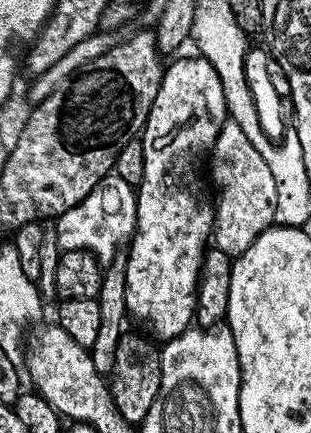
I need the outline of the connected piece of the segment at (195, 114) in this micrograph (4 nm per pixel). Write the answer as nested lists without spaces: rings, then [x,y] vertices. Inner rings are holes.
[[[201,54],[188,57],[184,59],[171,59],[169,63],[165,65],[162,73],[162,85],[160,90],[156,94],[156,98],[152,102],[152,110],[148,114],[146,119],[146,127],[142,129],[140,133],[140,139],[142,142],[142,149],[144,150],[144,178],[142,183],[137,185],[136,195],[138,197],[138,227],[134,230],[134,235],[128,244],[127,258],[127,313],[131,317],[134,316],[143,324],[145,331],[149,333],[151,337],[157,338],[159,341],[165,342],[176,338],[185,332],[187,328],[191,327],[195,323],[194,319],[194,307],[196,306],[196,298],[198,297],[198,282],[202,274],[202,259],[206,257],[208,251],[208,245],[212,240],[212,233],[214,231],[214,206],[208,199],[201,200],[198,195],[201,194],[202,188],[198,184],[186,184],[186,168],[182,164],[178,164],[175,168],[170,168],[170,159],[173,156],[198,156],[201,154],[209,153],[210,149],[214,147],[214,140],[220,134],[220,130],[224,126],[224,122],[228,119],[228,113],[226,110],[226,99],[224,98],[224,86],[220,86],[220,74],[216,74],[216,70],[212,66],[212,62],[208,62],[202,57]]]

